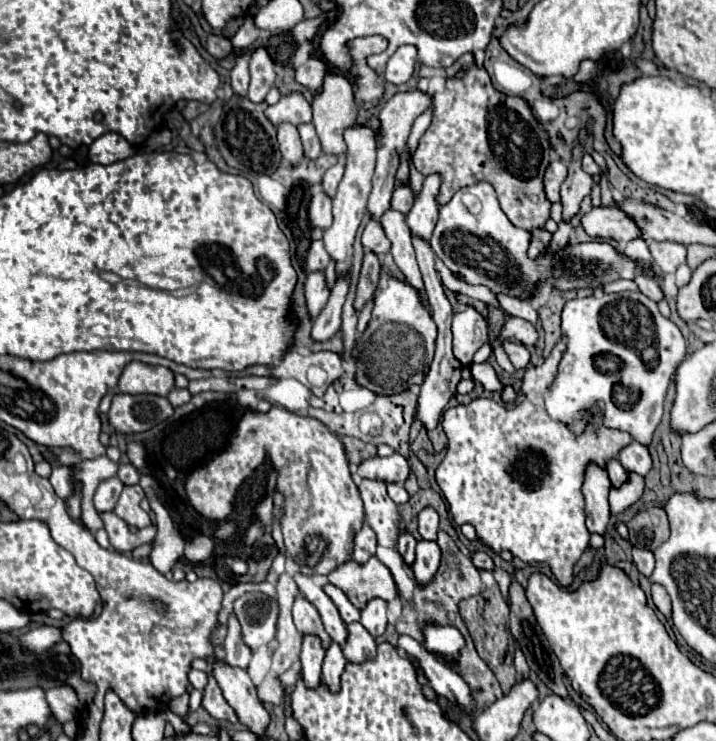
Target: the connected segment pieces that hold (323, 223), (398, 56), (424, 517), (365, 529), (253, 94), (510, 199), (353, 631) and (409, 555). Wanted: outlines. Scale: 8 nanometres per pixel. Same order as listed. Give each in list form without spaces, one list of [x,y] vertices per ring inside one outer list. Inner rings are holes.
[[[322,183],[312,187],[312,203],[310,203],[310,221],[314,227],[328,229],[332,225],[332,199],[324,195]]]
[[[414,45],[398,47],[398,51],[390,57],[390,61],[386,65],[384,77],[386,77],[386,81],[390,81],[394,85],[406,83],[412,77],[414,65],[416,65],[416,47]]]
[[[424,507],[418,515],[418,531],[422,539],[436,539],[438,533],[438,513],[434,507]]]
[[[366,523],[362,525],[362,529],[356,533],[354,537],[354,559],[358,563],[364,563],[366,559],[370,559],[376,553],[376,533],[372,531],[372,527],[368,527]]]
[[[258,47],[250,59],[250,89],[248,99],[254,103],[264,101],[274,83],[274,61],[266,47]]]
[[[468,65],[460,69],[454,77],[446,81],[444,91],[438,91],[434,95],[432,103],[432,123],[426,129],[426,133],[420,139],[420,145],[414,153],[414,167],[422,175],[438,173],[442,177],[438,203],[444,205],[452,199],[452,195],[462,189],[464,185],[476,185],[480,181],[490,183],[496,189],[496,197],[500,201],[502,211],[508,215],[508,219],[522,229],[532,231],[534,227],[542,227],[546,219],[550,217],[550,207],[546,195],[544,195],[544,171],[550,163],[550,139],[546,129],[538,123],[538,119],[532,115],[530,105],[522,97],[504,95],[492,85],[490,73],[482,65]]]
[[[360,621],[348,625],[348,641],[342,647],[344,657],[352,663],[362,663],[376,655],[376,639],[362,627]]]
[[[402,531],[402,533],[400,533],[400,539],[398,539],[398,543],[396,543],[396,547],[398,547],[400,555],[404,557],[404,563],[412,565],[412,563],[414,563],[414,547],[416,547],[416,539],[414,539],[408,531]]]

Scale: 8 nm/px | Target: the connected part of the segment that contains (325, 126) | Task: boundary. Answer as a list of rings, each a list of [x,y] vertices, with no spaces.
[[[328,69],[324,83],[320,87],[320,93],[314,95],[312,99],[312,123],[316,127],[316,133],[322,141],[322,151],[324,153],[334,153],[334,155],[344,155],[346,153],[346,143],[344,143],[344,129],[354,125],[358,117],[358,109],[354,105],[354,97],[352,97],[352,83],[348,81],[346,75]]]

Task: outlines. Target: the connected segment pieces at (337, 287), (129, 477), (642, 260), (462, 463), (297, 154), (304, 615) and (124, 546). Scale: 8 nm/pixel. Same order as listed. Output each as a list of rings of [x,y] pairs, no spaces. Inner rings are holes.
[[[348,271],[348,279],[334,281],[334,287],[332,287],[332,293],[324,311],[320,311],[320,315],[314,319],[314,327],[312,327],[314,341],[326,341],[334,337],[334,333],[340,329],[340,313],[346,301],[348,285],[350,285],[350,271]]]
[[[120,463],[120,467],[118,467],[118,477],[120,477],[120,481],[122,481],[124,485],[134,485],[134,483],[138,483],[138,479],[140,479],[138,469],[136,469],[132,463]]]
[[[640,237],[626,243],[624,255],[626,255],[626,257],[632,257],[634,261],[638,261],[638,265],[642,265],[642,267],[652,267],[652,257],[650,257],[648,245],[646,245],[644,239],[640,239]]]
[[[558,341],[540,367],[526,369],[522,381],[524,401],[516,407],[496,403],[492,399],[474,399],[468,405],[446,409],[442,415],[442,427],[448,435],[448,451],[436,469],[436,481],[458,525],[466,521],[472,523],[478,539],[496,553],[510,551],[526,563],[548,563],[558,583],[566,587],[572,583],[574,563],[580,559],[590,541],[590,531],[584,523],[584,497],[580,491],[586,463],[592,459],[604,467],[610,457],[616,457],[618,451],[632,441],[632,437],[626,431],[596,427],[594,423],[588,423],[580,435],[572,435],[572,429],[566,423],[550,419],[544,407],[544,391],[552,387],[562,355],[564,341]]]
[[[280,123],[278,129],[278,143],[280,143],[280,151],[282,157],[296,165],[302,159],[302,143],[300,143],[300,133],[296,127],[292,127],[292,123]]]
[[[298,595],[296,601],[294,601],[294,625],[298,627],[298,631],[302,635],[306,633],[314,633],[322,639],[324,647],[330,645],[330,639],[322,627],[322,621],[320,621],[320,613],[316,611],[316,607],[312,607],[312,603],[308,603],[308,599],[304,595]]]
[[[104,511],[104,515],[100,515],[100,517],[104,521],[104,529],[108,531],[110,545],[116,551],[132,551],[134,547],[150,543],[156,537],[156,525],[154,523],[140,529],[140,533],[130,533],[126,523],[114,511]]]

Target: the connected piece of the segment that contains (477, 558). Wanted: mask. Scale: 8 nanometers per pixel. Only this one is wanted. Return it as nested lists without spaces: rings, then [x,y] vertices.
[[[476,551],[476,553],[472,553],[470,559],[472,559],[472,563],[474,563],[478,569],[492,569],[492,567],[494,567],[492,557],[490,557],[488,553],[484,553],[484,551]]]

